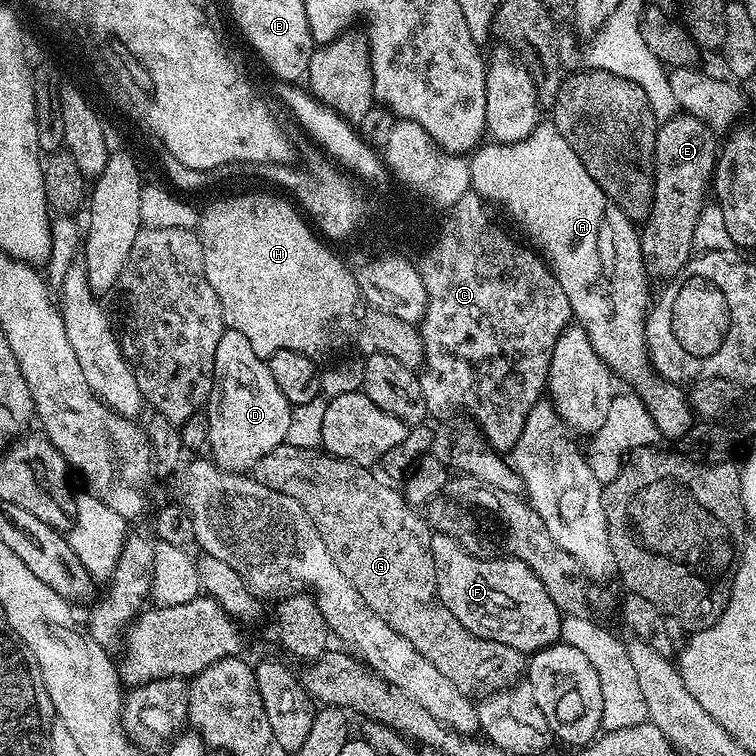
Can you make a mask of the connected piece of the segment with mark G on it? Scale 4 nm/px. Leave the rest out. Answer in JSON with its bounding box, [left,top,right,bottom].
[258,442,526,698]

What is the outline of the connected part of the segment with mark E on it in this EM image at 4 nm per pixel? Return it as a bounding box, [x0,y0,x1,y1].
[642,114,718,277]

